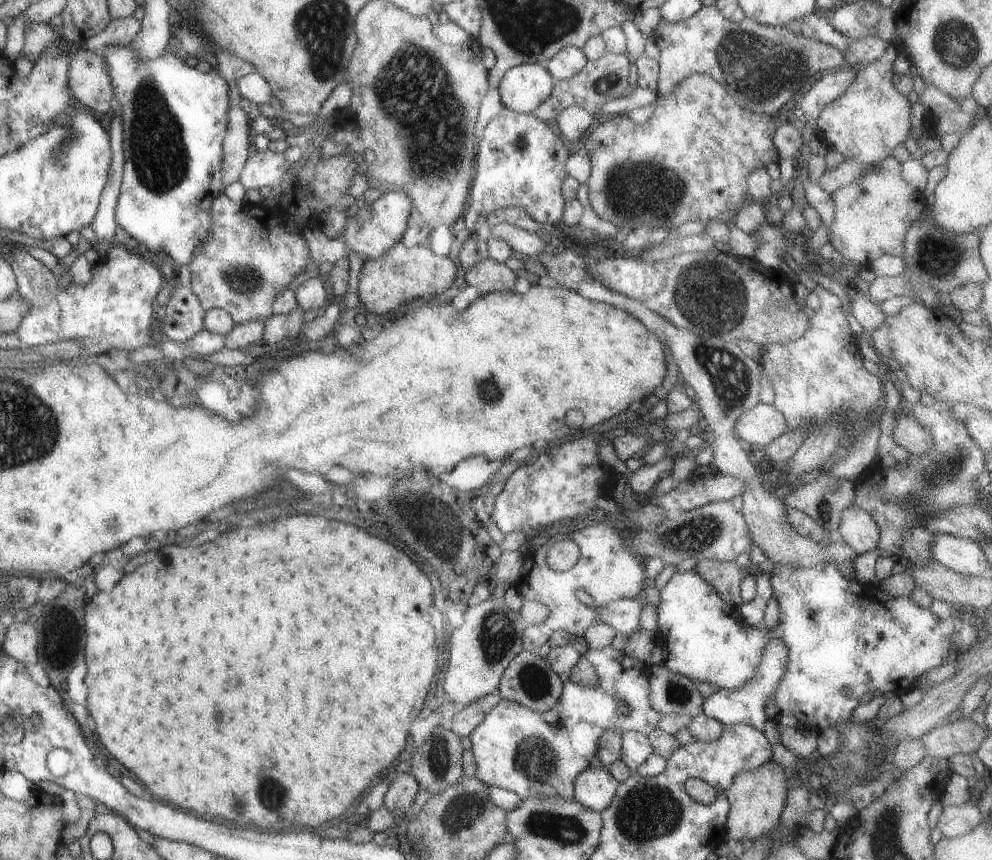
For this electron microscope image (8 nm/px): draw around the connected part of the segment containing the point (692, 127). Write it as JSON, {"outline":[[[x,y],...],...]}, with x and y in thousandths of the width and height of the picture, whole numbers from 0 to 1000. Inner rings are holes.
{"outline":[[[697,86],[693,91],[689,91],[684,98],[678,100],[678,105],[670,112],[661,112],[658,119],[658,130],[650,144],[640,144],[632,136],[632,134],[624,134],[619,136],[609,137],[606,144],[602,144],[589,164],[589,174],[594,183],[595,201],[592,206],[593,234],[598,247],[606,255],[612,256],[621,263],[633,264],[636,269],[638,265],[645,263],[654,263],[662,265],[663,263],[672,265],[682,265],[689,258],[694,256],[704,256],[706,259],[713,256],[732,257],[735,253],[740,253],[745,247],[751,233],[752,207],[753,202],[761,195],[770,195],[775,188],[784,188],[783,177],[779,170],[779,156],[782,151],[780,136],[773,133],[759,133],[756,128],[751,128],[743,121],[736,109],[729,105],[729,100],[725,95],[721,95],[719,91],[715,91],[713,86]]]}

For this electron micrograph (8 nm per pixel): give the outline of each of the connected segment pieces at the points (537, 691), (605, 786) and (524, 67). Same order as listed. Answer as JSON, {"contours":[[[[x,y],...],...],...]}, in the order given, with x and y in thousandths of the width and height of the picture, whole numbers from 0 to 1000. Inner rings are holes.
{"contours":[[[[527,755],[511,773],[499,800],[505,813],[520,816],[537,828],[555,826],[564,814],[567,801],[567,793],[564,791],[564,785],[556,779],[556,773],[551,772],[549,765],[545,765],[540,758],[531,758]]],[[[592,892],[580,903],[578,929],[594,942],[608,944],[616,935],[622,913],[611,892]]],[[[523,74],[506,86],[502,98],[504,119],[517,130],[534,131],[554,110],[557,98],[548,74]]]]}

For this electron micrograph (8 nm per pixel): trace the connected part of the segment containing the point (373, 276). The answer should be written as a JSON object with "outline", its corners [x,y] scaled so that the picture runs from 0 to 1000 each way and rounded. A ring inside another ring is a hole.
{"outline":[[[400,280],[382,300],[374,300],[365,306],[361,320],[360,344],[367,364],[386,365],[390,360],[402,358],[408,349],[418,344],[445,342],[453,335],[459,323],[459,307],[450,298],[443,298],[426,285],[406,286]]]}

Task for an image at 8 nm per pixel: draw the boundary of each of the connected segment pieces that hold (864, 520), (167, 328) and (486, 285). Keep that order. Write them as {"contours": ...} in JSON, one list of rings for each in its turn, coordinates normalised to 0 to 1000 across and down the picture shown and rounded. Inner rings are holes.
{"contours":[[[[860,586],[848,598],[842,619],[846,628],[858,635],[858,640],[862,640],[864,645],[883,637],[886,628],[885,614],[878,600],[862,591]]],[[[177,328],[166,353],[162,384],[170,395],[185,399],[204,383],[205,367],[206,360],[193,336]]],[[[491,299],[477,307],[468,316],[468,326],[472,331],[479,333],[483,344],[498,337],[516,337],[520,320],[509,306],[499,305]]]]}

